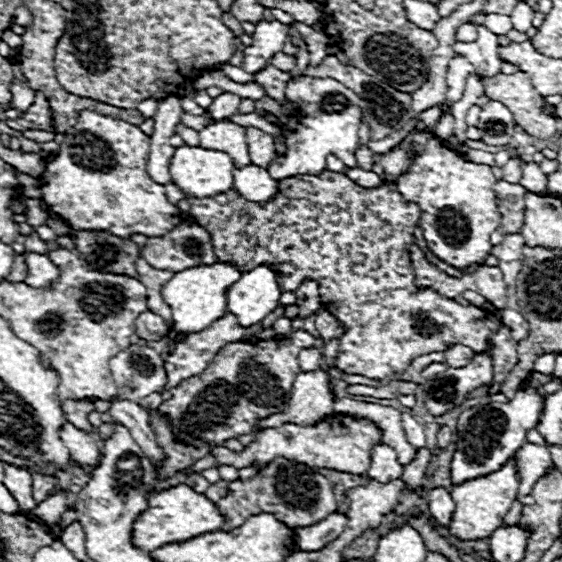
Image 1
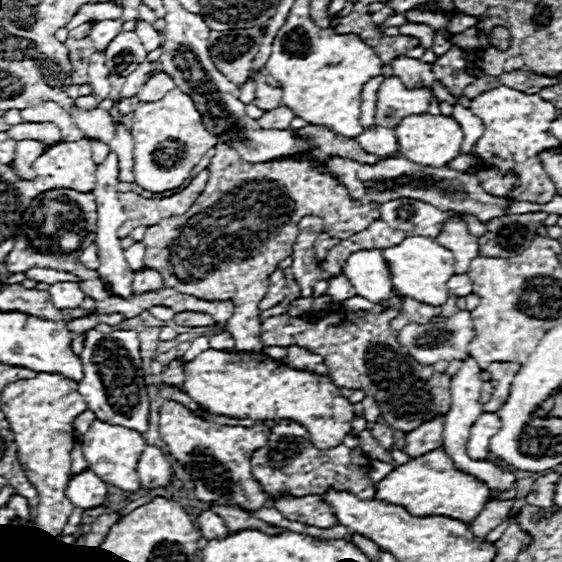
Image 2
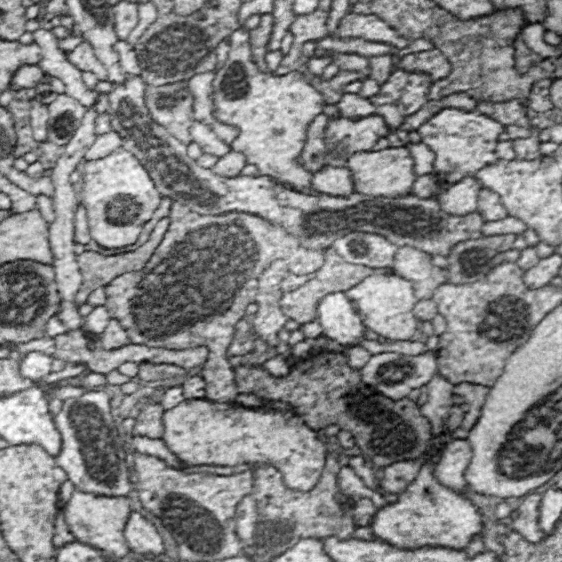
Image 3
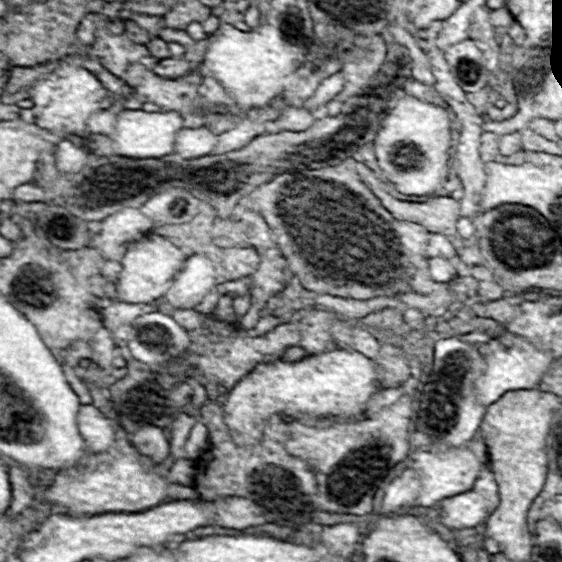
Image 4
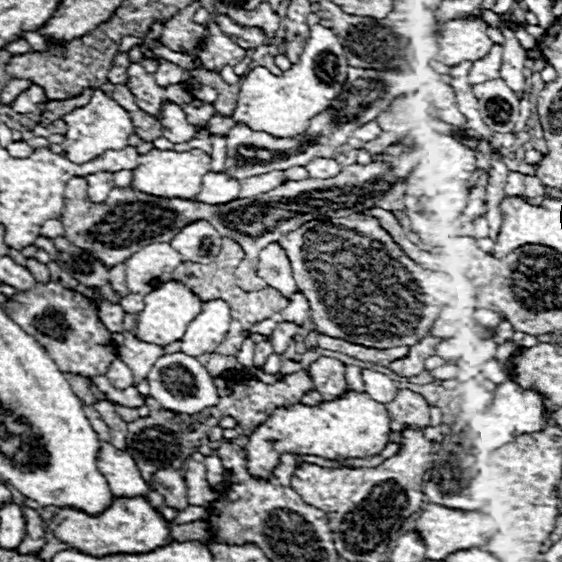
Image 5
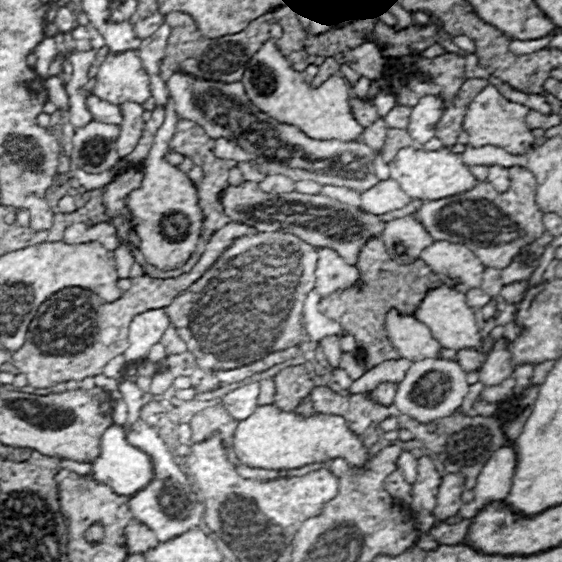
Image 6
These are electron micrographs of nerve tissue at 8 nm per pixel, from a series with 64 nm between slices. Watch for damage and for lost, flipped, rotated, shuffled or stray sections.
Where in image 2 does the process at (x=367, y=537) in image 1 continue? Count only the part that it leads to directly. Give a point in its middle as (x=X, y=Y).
(x=235, y=519)

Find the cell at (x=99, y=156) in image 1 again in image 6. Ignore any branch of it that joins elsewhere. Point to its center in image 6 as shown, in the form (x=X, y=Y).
(x=491, y=120)

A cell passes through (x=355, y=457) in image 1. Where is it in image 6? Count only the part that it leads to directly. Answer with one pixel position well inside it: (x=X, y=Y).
(x=272, y=439)

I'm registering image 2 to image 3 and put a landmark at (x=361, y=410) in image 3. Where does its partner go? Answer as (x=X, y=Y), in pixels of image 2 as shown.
(x=389, y=374)

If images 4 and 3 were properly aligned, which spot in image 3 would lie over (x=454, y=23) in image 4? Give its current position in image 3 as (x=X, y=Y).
(x=74, y=76)

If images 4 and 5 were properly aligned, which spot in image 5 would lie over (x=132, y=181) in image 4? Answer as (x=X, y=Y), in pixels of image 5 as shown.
(x=159, y=221)

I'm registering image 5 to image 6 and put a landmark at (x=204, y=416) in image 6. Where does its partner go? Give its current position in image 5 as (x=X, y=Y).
(x=412, y=395)

